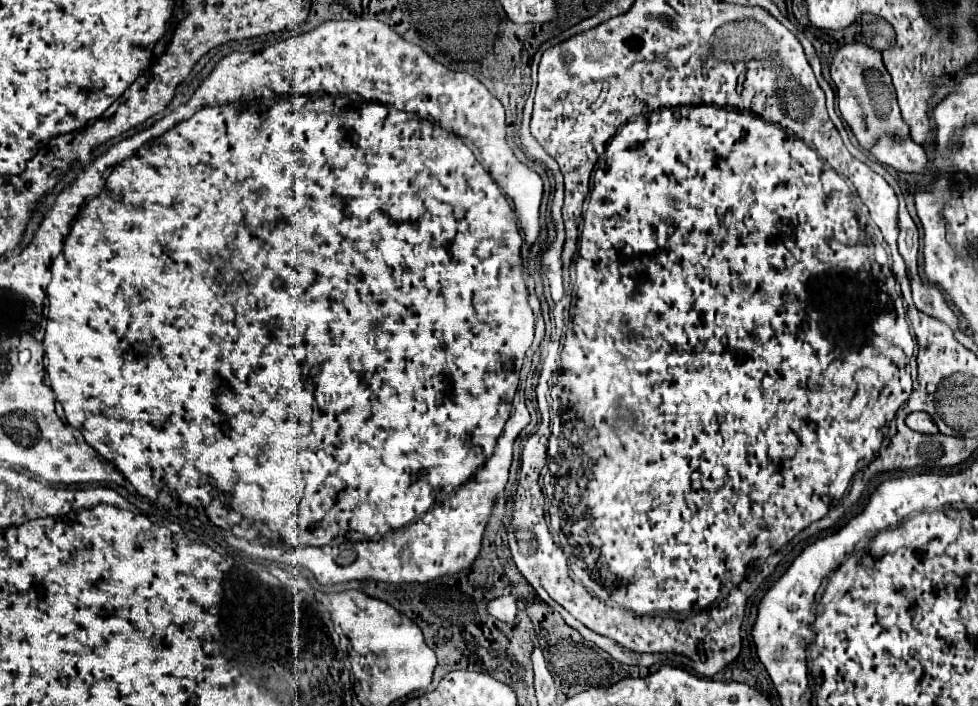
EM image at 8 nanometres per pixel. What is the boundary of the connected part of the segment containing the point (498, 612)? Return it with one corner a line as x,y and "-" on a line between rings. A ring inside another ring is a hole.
500,596
500,598
494,598
492,602
488,602
488,612
498,618
500,622
514,622
516,618
516,598
514,596

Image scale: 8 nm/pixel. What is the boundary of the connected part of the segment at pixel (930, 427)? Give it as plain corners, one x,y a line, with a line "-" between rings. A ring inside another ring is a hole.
912,412
906,418
906,424
908,424
908,428
912,428
912,430
916,430
920,434
938,434
938,426
924,412

